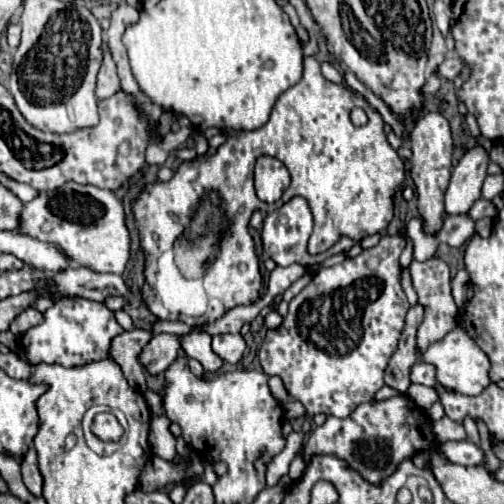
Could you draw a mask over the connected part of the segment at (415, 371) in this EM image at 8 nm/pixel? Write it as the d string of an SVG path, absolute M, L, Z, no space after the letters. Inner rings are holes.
M418 360L412 368L410 380L416 384L424 384L424 386L436 386L436 368L432 364Z

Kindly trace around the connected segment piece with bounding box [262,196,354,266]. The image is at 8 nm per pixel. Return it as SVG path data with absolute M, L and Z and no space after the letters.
M294 196L290 202L286 202L282 208L274 210L272 214L268 214L264 218L264 226L262 226L262 246L264 246L264 252L278 264L278 266L290 266L290 264L302 264L302 266L308 266L308 264L320 264L324 262L328 256L332 254L338 254L338 252L346 252L354 246L354 242L348 238L348 240L338 240L332 250L326 250L322 254L308 254L306 250L306 244L308 244L308 238L310 238L310 232L312 232L312 212L310 212L310 206L306 202L306 198L302 196Z

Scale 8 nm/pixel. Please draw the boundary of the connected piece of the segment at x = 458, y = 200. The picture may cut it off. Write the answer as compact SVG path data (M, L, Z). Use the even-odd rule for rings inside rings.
M480 144L464 152L458 166L452 170L450 186L446 190L446 214L466 214L480 198L488 162L490 156Z

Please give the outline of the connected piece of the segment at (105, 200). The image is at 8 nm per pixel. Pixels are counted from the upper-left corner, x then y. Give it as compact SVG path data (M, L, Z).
M66 182L56 192L40 192L34 200L24 202L18 232L56 244L70 260L94 272L122 274L130 258L130 234L124 224L120 200L104 188L92 184Z

